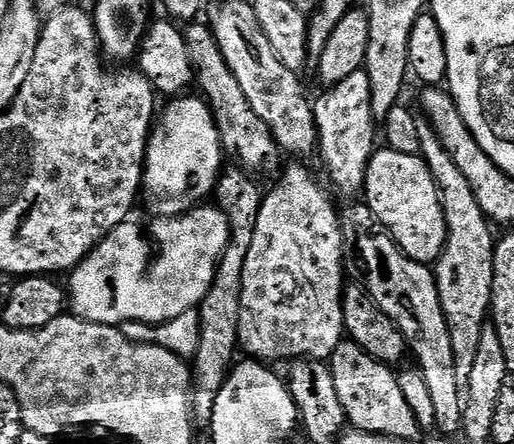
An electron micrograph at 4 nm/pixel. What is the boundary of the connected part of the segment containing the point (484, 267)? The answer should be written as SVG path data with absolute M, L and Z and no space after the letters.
M425 119L419 120L418 130L418 153L430 168L446 220L446 245L432 269L434 282L438 284L440 303L455 344L462 344L465 337L470 336L469 344L475 346L479 343L482 330L487 328L490 317L496 233L493 233L495 230L484 211L480 211L480 203L476 203L476 195L472 195L472 186L468 184L468 179L464 179L460 167L456 167L452 155L444 151L430 122Z

